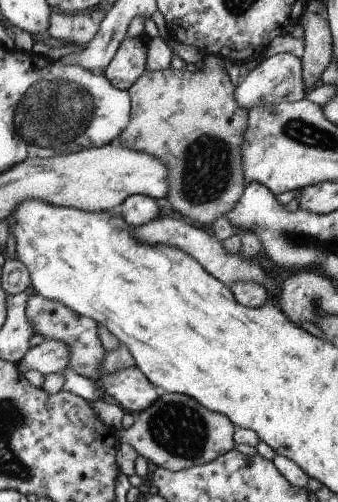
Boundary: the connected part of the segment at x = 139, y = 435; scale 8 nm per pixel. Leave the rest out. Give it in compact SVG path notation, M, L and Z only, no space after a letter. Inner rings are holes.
M161 391L148 408L136 415L135 423L129 430L120 428L116 435L119 438L119 445L131 444L153 467L181 471L212 462L234 449L235 427L227 416L204 408L190 396Z

